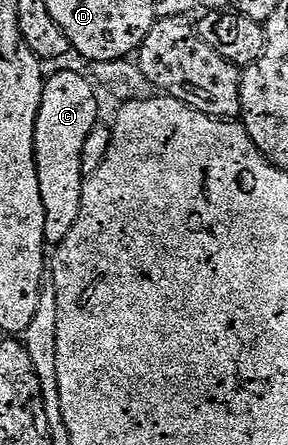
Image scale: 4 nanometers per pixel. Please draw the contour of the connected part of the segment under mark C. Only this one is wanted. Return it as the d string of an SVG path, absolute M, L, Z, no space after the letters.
M59 72L56 76L48 75L43 86L43 97L35 123L37 182L41 182L41 202L45 202L45 241L51 246L58 246L65 238L65 234L73 230L73 222L77 222L77 214L81 210L81 194L85 179L81 166L81 150L85 150L85 142L96 128L98 120L95 119L99 116L99 100L95 97L96 85L87 76L86 78L79 72Z

